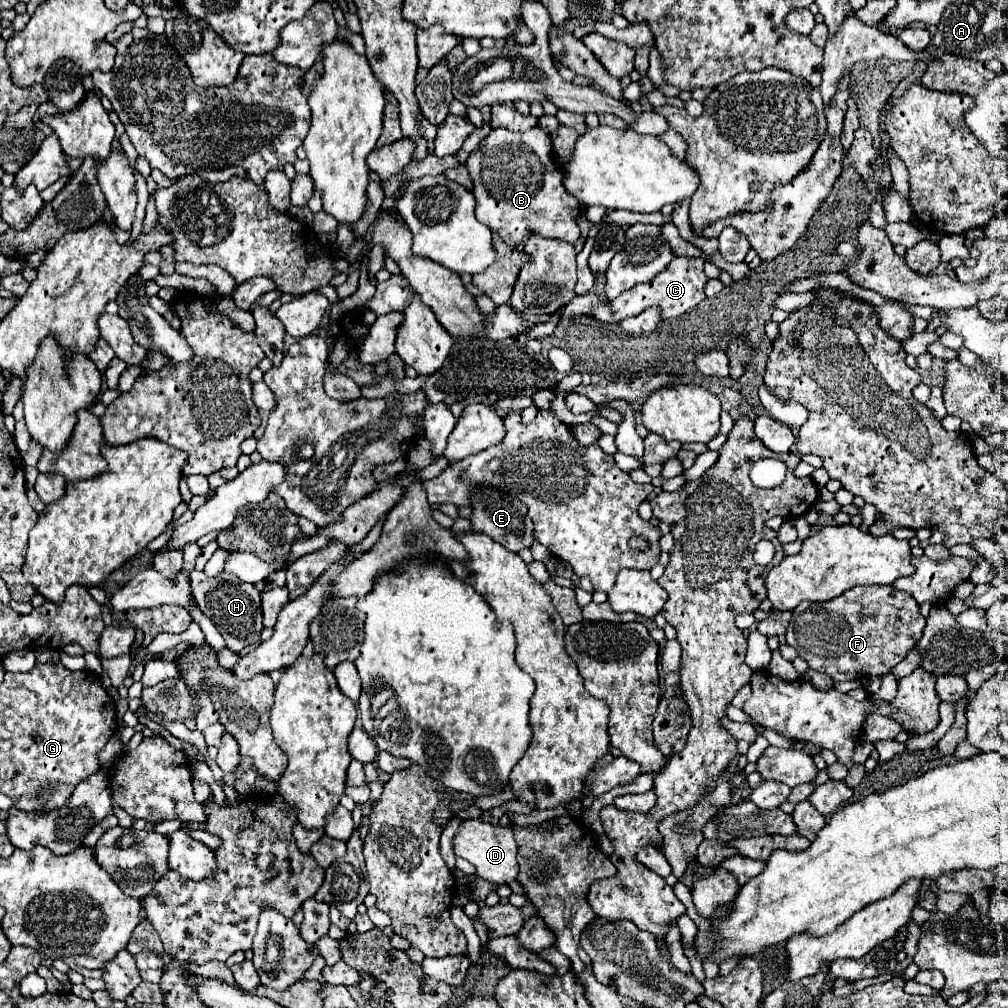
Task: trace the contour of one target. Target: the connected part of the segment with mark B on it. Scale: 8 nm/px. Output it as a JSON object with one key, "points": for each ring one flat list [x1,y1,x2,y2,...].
{"points":[[532,127,524,133,492,129,490,135,468,155,466,167,474,181,472,193,476,197,476,217,496,231,504,243,514,249,524,249,530,231,572,245,582,239,578,227,582,205,564,189,564,175,554,165,550,135,540,127]]}

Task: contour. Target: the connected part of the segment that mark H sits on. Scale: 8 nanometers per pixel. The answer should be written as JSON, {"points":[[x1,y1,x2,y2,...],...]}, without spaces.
{"points":[[192,569,190,573,192,595,202,609,202,613,216,625,220,635,224,637,228,649,242,651,244,647,260,641,260,633,264,629,260,615,260,591,252,583,232,583,220,577,208,577,204,571]]}

